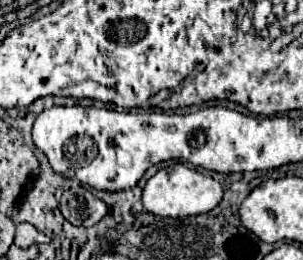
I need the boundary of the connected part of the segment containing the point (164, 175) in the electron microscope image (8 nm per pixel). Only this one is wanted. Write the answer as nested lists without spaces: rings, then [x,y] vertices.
[[[174,162],[172,166],[166,166],[158,170],[144,186],[142,190],[142,204],[150,214],[168,216],[168,218],[184,218],[194,214],[210,212],[214,206],[218,206],[222,200],[222,186],[212,176],[206,176],[198,170],[192,170],[184,166],[182,162]]]

